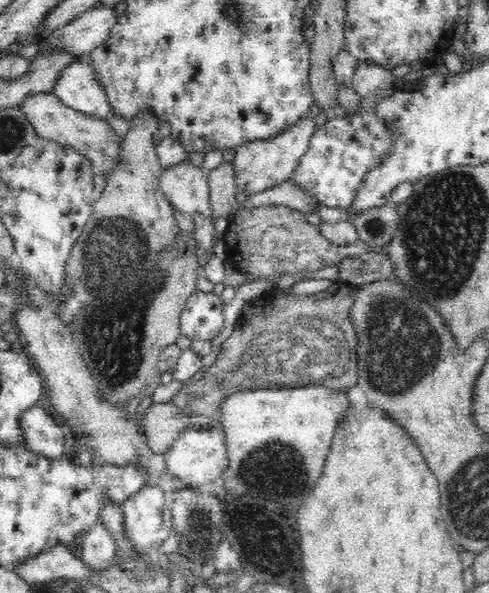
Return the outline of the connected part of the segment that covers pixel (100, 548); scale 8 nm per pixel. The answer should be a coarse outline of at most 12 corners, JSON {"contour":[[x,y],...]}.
{"contour":[[98,523],[78,555],[89,569],[108,569],[115,557],[110,532]]}

